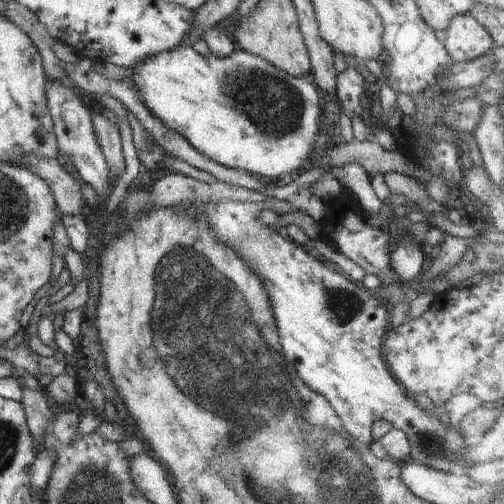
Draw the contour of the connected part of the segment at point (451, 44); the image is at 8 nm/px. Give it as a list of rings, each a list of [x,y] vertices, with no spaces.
[[[470,13],[453,16],[446,31],[443,45],[457,63],[473,61],[496,50],[490,33]]]

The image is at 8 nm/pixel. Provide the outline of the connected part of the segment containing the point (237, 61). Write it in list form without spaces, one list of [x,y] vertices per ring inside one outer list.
[[[179,45],[175,49],[162,51],[153,57],[145,58],[145,61],[137,62],[132,65],[132,75],[128,78],[135,84],[138,98],[140,102],[156,117],[162,121],[167,127],[178,131],[199,153],[207,156],[209,159],[216,161],[222,166],[230,168],[247,170],[255,176],[268,178],[270,180],[277,179],[288,173],[296,173],[301,166],[309,160],[313,153],[314,142],[316,136],[322,129],[322,94],[309,77],[295,77],[288,74],[285,70],[279,69],[277,66],[271,65],[266,59],[253,55],[244,49],[235,50],[230,56],[220,58],[212,51],[202,56],[197,53],[192,45]]]

